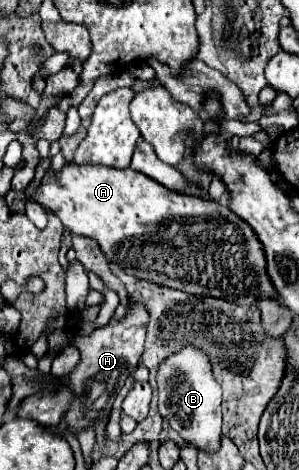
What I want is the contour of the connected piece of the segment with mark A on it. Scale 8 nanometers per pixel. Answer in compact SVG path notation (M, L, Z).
M70 166L56 176L44 176L42 186L32 194L32 200L40 202L46 210L52 210L62 220L64 228L72 234L94 238L106 258L118 264L126 274L148 280L158 286L182 290L196 296L224 298L234 304L256 304L262 300L278 300L272 280L266 272L264 246L256 232L238 218L228 206L212 198L202 198L184 192L170 192L156 180L142 176L132 168L108 168L108 166Z

